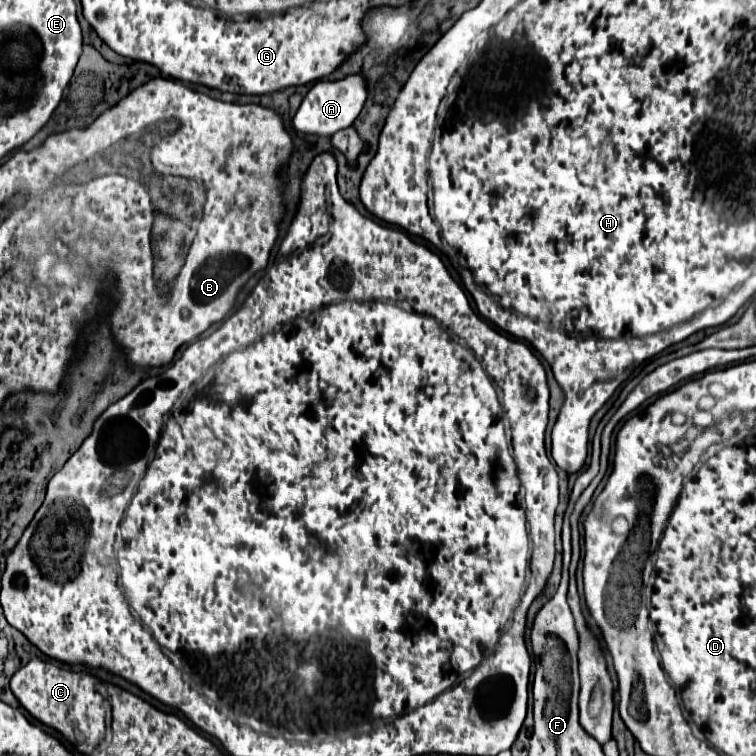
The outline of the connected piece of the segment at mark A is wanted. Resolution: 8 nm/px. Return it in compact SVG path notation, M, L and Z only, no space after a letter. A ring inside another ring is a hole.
M346 76L342 80L334 82L316 82L314 88L306 94L302 100L298 112L296 112L296 130L302 134L314 134L314 136L332 136L338 130L344 130L352 126L352 122L358 118L362 106L366 100L366 82L362 76Z

